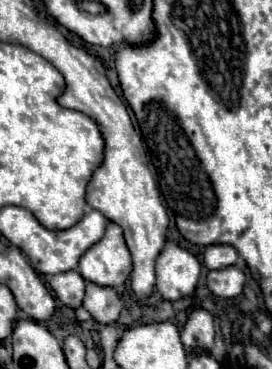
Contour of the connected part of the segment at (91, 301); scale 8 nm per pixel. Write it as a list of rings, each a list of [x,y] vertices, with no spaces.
[[[90,282],[86,284],[86,296],[84,296],[82,306],[90,312],[90,316],[98,324],[114,324],[122,310],[122,302],[116,290],[104,288],[98,284],[90,284]]]

